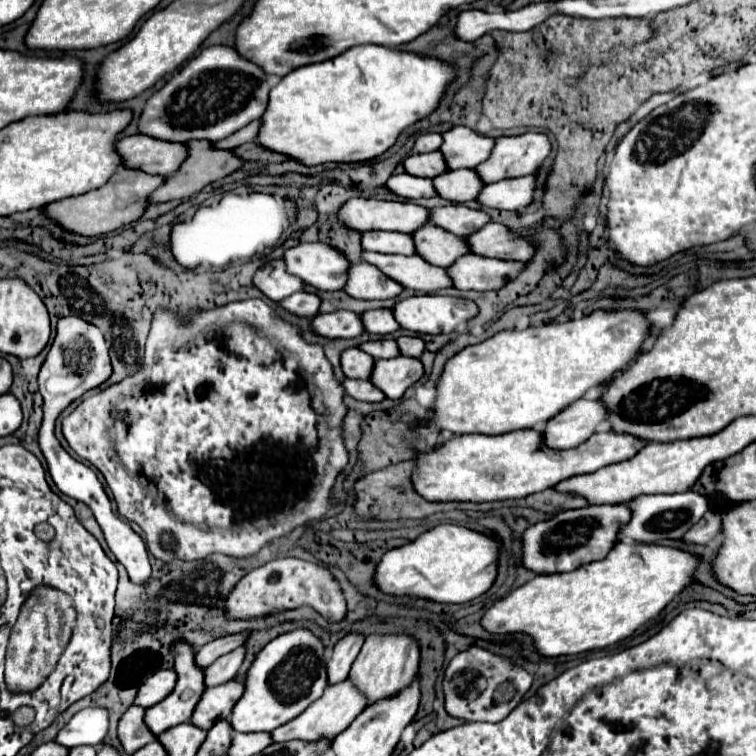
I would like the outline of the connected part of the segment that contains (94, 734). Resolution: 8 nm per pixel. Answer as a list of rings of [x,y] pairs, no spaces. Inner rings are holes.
[[[84,708],[72,716],[72,720],[58,732],[56,742],[66,748],[96,746],[108,732],[108,710]]]

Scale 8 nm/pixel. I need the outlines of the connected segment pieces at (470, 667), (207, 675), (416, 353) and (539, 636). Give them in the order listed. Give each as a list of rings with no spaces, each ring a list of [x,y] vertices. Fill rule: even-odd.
[[[472,646],[456,654],[444,670],[444,708],[450,716],[466,722],[500,722],[520,704],[530,686],[532,676],[526,670],[510,664],[502,656]]]
[[[244,646],[224,654],[222,658],[218,658],[214,664],[210,664],[204,670],[204,686],[206,688],[220,686],[220,684],[226,684],[228,680],[232,680],[238,672],[242,660],[244,660]]]
[[[402,336],[396,340],[398,342],[398,350],[402,356],[410,356],[410,358],[420,358],[420,354],[424,352],[424,342],[420,338],[412,338],[412,336]]]
[[[622,542],[604,560],[590,562],[574,572],[534,576],[488,608],[480,624],[492,634],[528,634],[534,652],[544,658],[606,648],[628,638],[682,592],[692,582],[696,564],[698,560],[692,554],[676,548]]]

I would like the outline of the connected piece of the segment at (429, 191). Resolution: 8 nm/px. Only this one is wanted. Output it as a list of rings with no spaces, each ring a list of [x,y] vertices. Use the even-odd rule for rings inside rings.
[[[400,174],[400,176],[390,176],[384,186],[400,198],[414,200],[414,198],[432,198],[434,196],[434,186],[432,186],[430,178],[416,178],[410,174]]]

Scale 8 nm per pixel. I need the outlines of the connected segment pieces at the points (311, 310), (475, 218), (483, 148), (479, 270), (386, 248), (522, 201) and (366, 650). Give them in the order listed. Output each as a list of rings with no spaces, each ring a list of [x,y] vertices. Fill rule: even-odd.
[[[296,292],[296,294],[288,296],[288,298],[284,298],[280,302],[280,306],[284,310],[288,310],[290,314],[294,314],[294,316],[308,318],[308,316],[316,316],[318,314],[320,298],[316,294],[310,294],[310,292]]]
[[[448,204],[444,208],[432,208],[428,222],[460,238],[466,238],[490,222],[490,218],[482,210],[470,210],[464,204]]]
[[[454,126],[448,132],[442,132],[440,152],[446,158],[448,170],[458,168],[476,168],[490,156],[494,140],[480,136],[466,126]]]
[[[466,254],[458,262],[446,268],[454,288],[458,290],[500,290],[510,278],[514,278],[524,268],[524,262],[480,258],[476,254]]]
[[[366,232],[360,238],[362,250],[380,254],[414,254],[414,242],[410,234],[402,232]]]
[[[522,176],[522,178],[508,178],[502,182],[486,184],[484,190],[478,194],[478,202],[488,208],[496,210],[522,210],[532,202],[536,188],[534,176]]]
[[[368,636],[358,658],[352,664],[348,680],[366,696],[366,706],[372,706],[374,702],[392,698],[394,694],[400,694],[406,686],[410,686],[418,672],[418,660],[420,646],[410,636]]]

